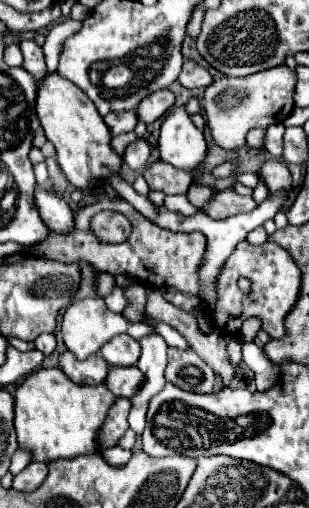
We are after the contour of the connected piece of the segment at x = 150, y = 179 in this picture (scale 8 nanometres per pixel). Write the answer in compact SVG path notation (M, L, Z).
M157 160L145 168L143 178L147 180L149 188L163 190L165 194L187 194L191 186L191 172L181 172L181 168L173 168L163 160Z

